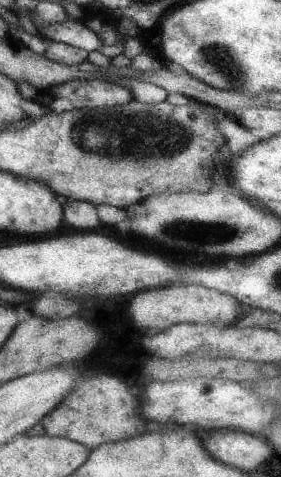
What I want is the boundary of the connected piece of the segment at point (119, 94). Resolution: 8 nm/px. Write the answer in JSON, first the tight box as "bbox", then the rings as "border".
{"bbox":[50,79,133,110],"border":[[[99,79],[61,82],[57,86],[51,86],[50,94],[53,99],[66,98],[73,109],[81,110],[121,106],[133,99],[127,88]]]}

